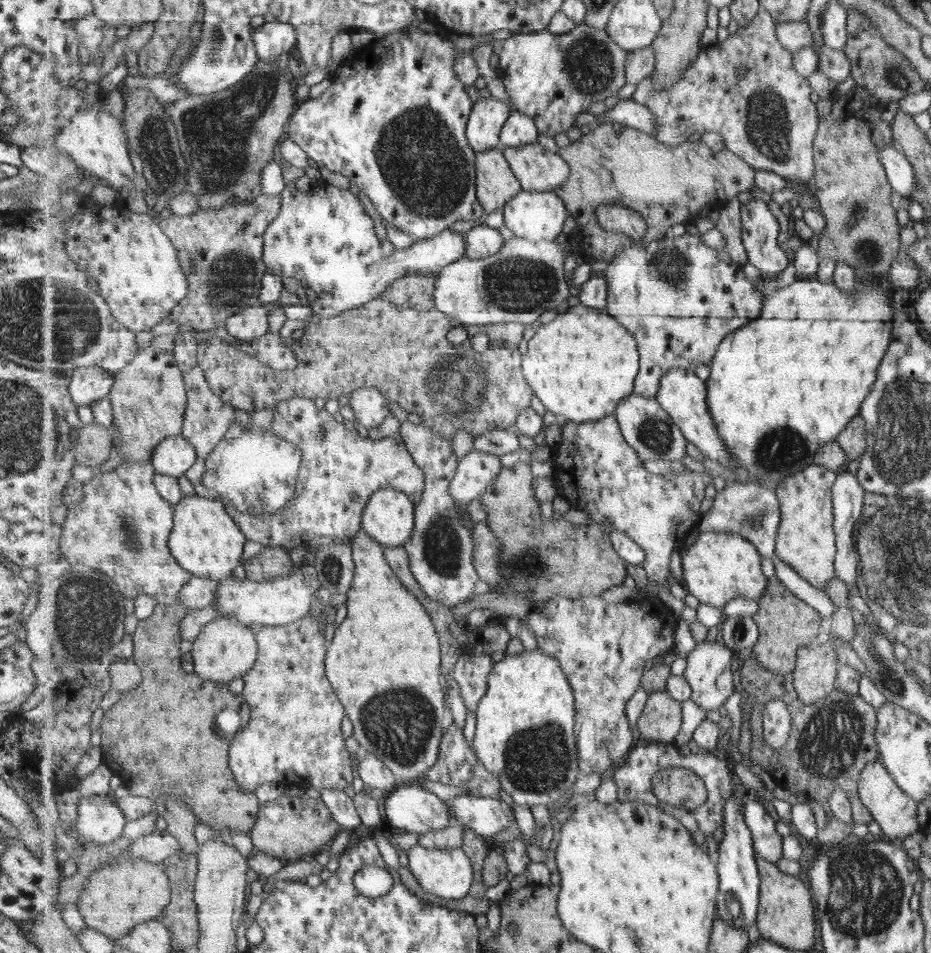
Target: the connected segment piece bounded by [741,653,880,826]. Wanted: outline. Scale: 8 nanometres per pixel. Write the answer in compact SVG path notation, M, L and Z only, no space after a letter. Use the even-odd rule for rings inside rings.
M754 653L743 662L741 684L756 700L747 720L751 734L749 759L759 760L759 765L769 773L774 783L781 783L794 792L804 792L809 800L827 802L829 794L842 790L851 803L855 822L869 825L874 816L863 805L857 792L857 782L862 770L880 756L876 710L859 694L849 694L840 688L819 702L807 704L798 697L793 678L793 674L781 675L765 668ZM771 698L783 699L793 717L789 746L783 746L781 750L771 749L765 741L764 706Z

